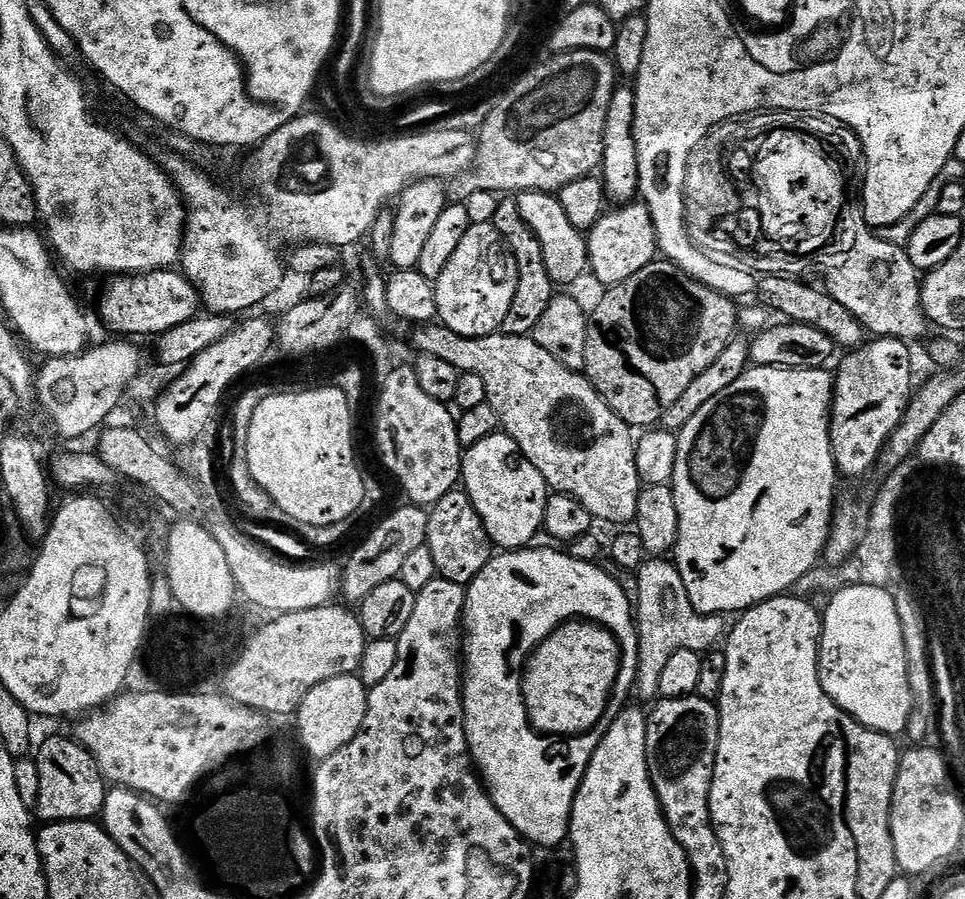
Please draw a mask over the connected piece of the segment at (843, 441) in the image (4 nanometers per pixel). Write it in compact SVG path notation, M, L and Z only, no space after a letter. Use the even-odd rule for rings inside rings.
M893 336L869 339L859 348L851 349L845 356L848 357L841 362L840 369L834 372L828 438L837 469L843 475L845 472L848 476L860 476L875 466L876 459L881 459L884 445L892 431L900 424L914 392L914 373L911 368L909 345L903 340L895 340Z

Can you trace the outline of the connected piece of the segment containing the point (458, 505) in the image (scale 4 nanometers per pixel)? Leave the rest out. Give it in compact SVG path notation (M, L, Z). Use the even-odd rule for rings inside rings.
M453 490L451 492L447 492L446 495L442 497L438 501L437 504L431 505L430 511L428 512L428 524L425 526L424 530L424 544L426 545L426 549L428 548L428 556L427 559L430 561L432 559L432 564L437 568L439 575L443 577L443 579L449 580L450 582L454 582L455 584L463 584L465 586L473 580L474 577L482 571L486 565L488 565L490 559L490 551L488 552L488 548L490 549L490 541L488 539L488 535L486 534L486 530L482 526L480 519L478 518L476 511L474 510L472 503L468 500L468 493L463 490Z

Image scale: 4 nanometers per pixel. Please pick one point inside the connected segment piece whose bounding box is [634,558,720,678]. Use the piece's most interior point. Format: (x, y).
(666, 620)

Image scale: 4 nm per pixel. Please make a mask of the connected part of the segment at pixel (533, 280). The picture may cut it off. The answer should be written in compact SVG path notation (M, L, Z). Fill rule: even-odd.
M501 199L494 223L497 230L503 235L505 245L514 261L516 274L516 289L504 319L500 321L500 332L506 335L527 336L535 330L538 318L545 313L546 306L552 300L554 285L551 278L546 274L546 266L540 257L540 247L536 237L520 219L520 212L516 209L515 199Z

